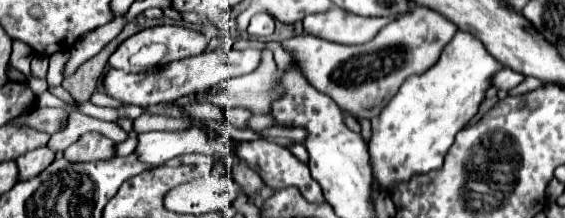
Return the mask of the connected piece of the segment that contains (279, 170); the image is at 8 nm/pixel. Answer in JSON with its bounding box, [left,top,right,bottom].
[237,141,323,201]

